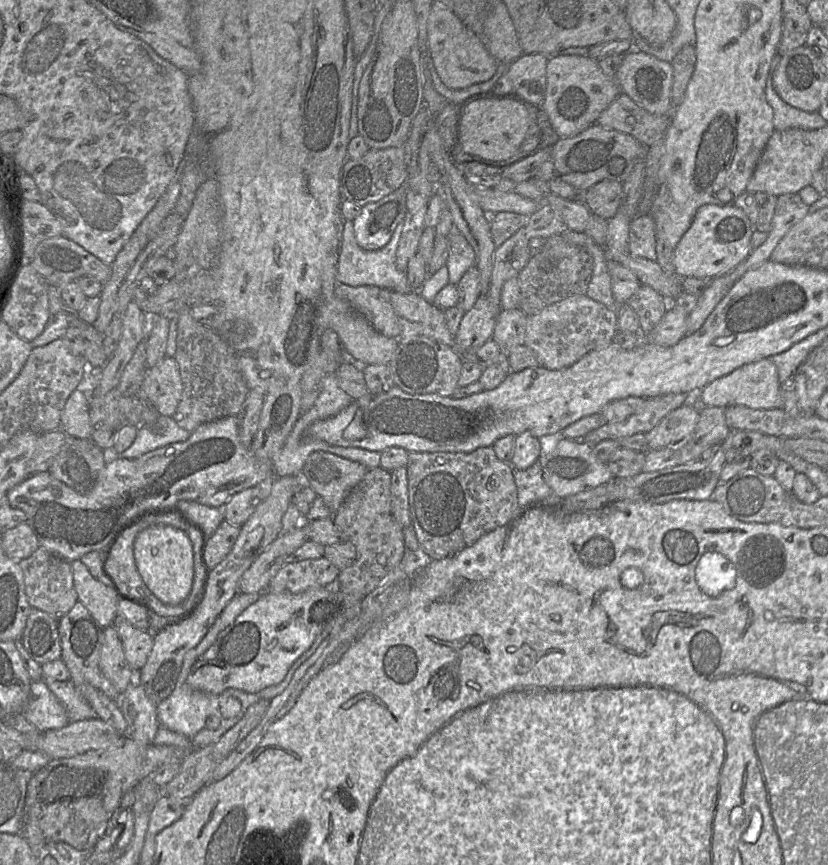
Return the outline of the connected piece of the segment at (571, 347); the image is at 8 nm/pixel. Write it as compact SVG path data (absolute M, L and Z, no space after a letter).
M586 294L574 295L545 307L539 314L527 316L524 345L535 353L540 366L559 370L578 362L587 353L607 347L618 331L618 315Z

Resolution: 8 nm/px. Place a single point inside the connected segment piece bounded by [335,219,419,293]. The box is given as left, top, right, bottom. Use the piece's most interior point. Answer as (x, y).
(356, 267)

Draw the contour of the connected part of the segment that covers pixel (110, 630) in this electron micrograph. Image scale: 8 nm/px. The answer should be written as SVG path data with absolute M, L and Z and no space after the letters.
M113 626L104 629L99 668L121 695L131 685L132 669L125 659L121 640Z

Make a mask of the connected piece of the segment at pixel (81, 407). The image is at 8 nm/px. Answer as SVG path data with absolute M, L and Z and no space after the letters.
M76 389L68 398L61 415L61 429L73 438L91 439L91 423L89 416L89 395L82 389Z

